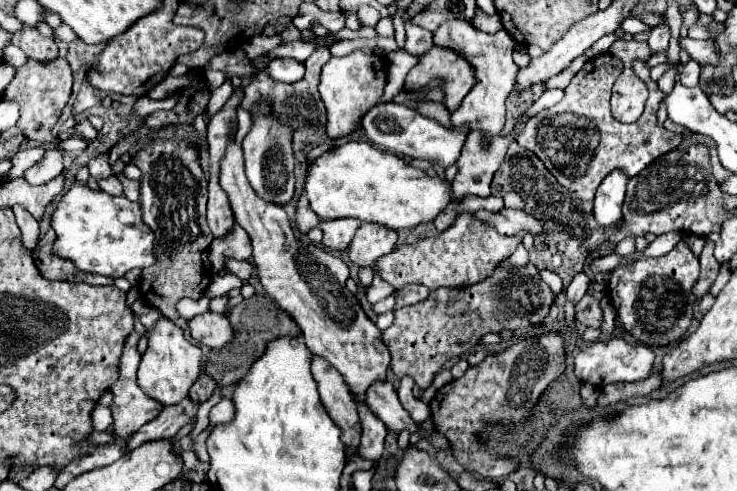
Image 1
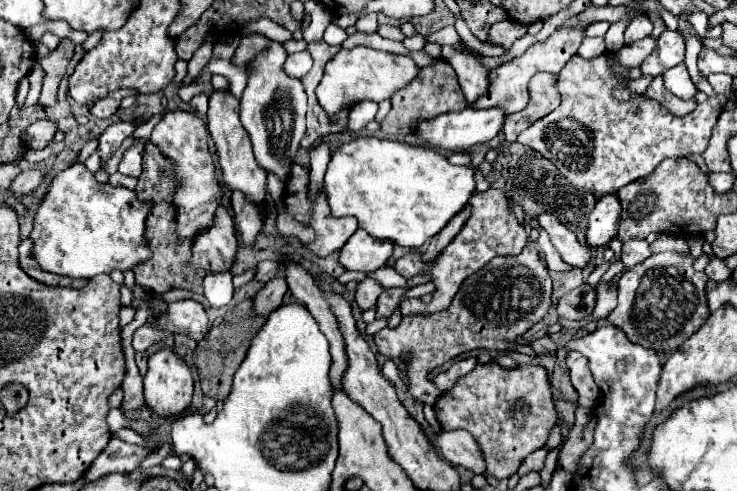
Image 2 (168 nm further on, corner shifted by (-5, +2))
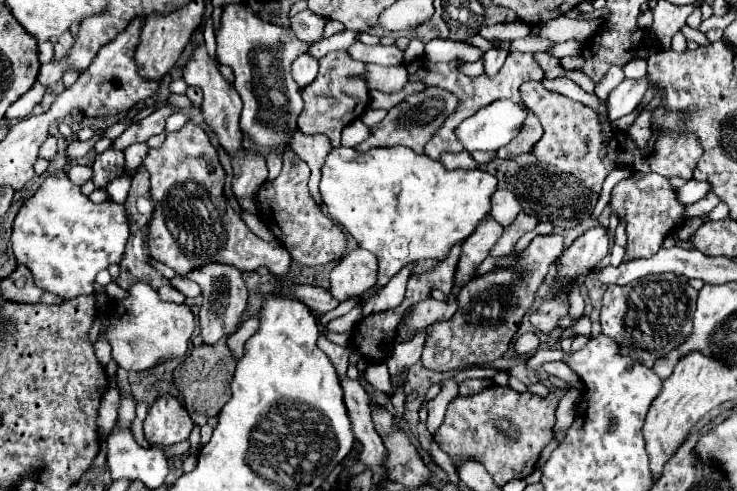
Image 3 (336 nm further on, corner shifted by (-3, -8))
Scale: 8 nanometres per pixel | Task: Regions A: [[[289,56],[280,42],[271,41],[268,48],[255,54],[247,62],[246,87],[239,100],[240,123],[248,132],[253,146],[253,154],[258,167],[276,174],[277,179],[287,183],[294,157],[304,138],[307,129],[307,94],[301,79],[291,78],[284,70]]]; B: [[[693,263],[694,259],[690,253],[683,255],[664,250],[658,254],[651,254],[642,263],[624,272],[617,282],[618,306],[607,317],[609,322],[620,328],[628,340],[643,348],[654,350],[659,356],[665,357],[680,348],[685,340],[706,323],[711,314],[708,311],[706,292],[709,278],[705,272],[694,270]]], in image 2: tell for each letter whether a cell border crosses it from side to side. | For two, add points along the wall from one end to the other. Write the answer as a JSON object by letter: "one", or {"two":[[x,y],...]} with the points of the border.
{"A":"one","B":"one"}

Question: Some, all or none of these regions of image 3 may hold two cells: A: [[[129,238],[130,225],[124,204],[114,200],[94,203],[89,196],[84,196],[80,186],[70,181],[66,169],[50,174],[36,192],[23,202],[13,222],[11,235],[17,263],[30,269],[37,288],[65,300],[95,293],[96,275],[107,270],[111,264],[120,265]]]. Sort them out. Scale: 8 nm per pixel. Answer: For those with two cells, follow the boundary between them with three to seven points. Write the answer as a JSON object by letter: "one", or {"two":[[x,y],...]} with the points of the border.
{"A":"one"}

